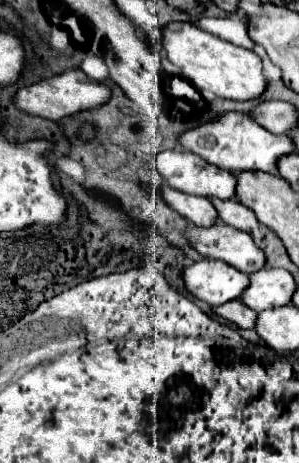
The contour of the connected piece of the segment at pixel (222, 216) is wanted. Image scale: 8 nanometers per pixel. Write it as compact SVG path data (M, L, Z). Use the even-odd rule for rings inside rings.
M207 196L207 200L211 200L211 204L215 206L219 220L223 220L229 226L235 226L237 230L251 234L255 242L259 242L263 238L263 230L261 230L259 220L241 202L237 202L237 200L215 200L215 196L211 196L211 198Z

